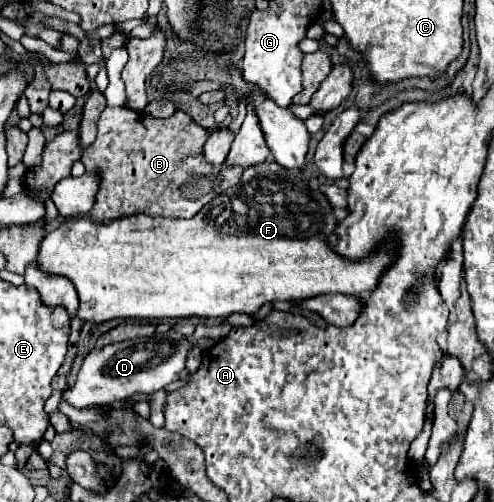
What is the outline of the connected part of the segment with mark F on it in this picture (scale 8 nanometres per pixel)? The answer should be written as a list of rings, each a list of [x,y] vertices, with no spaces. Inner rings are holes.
[[[265,161],[263,165],[257,167],[247,167],[241,175],[239,185],[223,191],[219,197],[215,197],[213,201],[209,201],[193,219],[163,219],[163,217],[149,217],[149,215],[131,215],[131,217],[121,217],[115,219],[111,223],[95,223],[91,219],[69,219],[65,221],[61,227],[57,227],[55,231],[47,233],[45,239],[41,241],[39,247],[39,255],[37,255],[37,269],[41,269],[47,275],[59,275],[59,277],[67,277],[79,295],[79,309],[77,309],[77,317],[83,321],[91,321],[91,323],[103,323],[115,317],[137,317],[137,319],[175,319],[175,317],[227,317],[231,313],[257,313],[259,307],[263,303],[273,303],[273,301],[303,301],[307,297],[315,297],[315,295],[323,295],[323,293],[343,293],[343,295],[353,295],[353,297],[367,297],[381,273],[391,265],[393,259],[393,245],[385,243],[375,255],[361,259],[361,261],[349,261],[339,257],[329,245],[327,245],[327,237],[335,231],[337,219],[333,217],[331,205],[329,201],[319,193],[319,191],[311,191],[309,185],[303,181],[301,175],[283,169],[281,165],[277,165],[275,161]],[[289,223],[299,223],[303,227],[303,237],[289,237]]]

